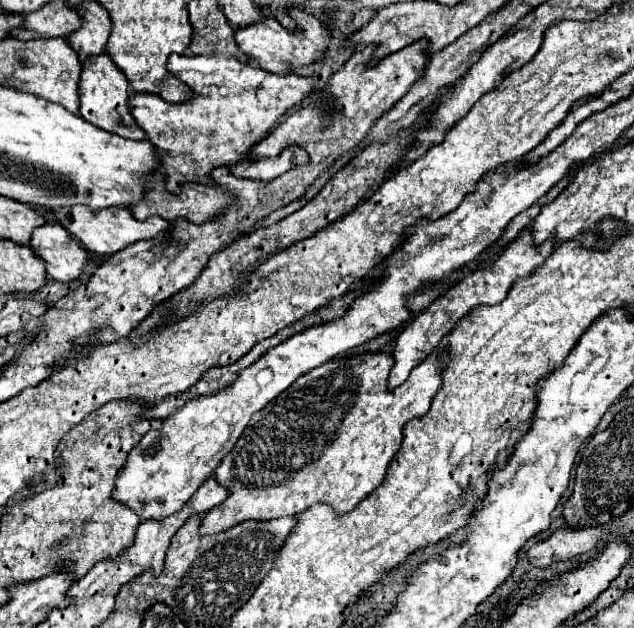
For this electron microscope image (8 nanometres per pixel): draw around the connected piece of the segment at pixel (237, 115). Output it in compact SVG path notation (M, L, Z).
M173 53L167 61L167 69L179 77L185 85L189 85L195 91L195 97L187 103L169 103L157 95L145 95L137 93L131 97L131 115L137 119L139 127L145 129L149 141L157 147L159 157L165 163L167 171L167 189L171 185L183 185L183 183L201 183L215 187L217 183L211 177L211 171L217 167L231 169L233 175L249 177L249 179L261 179L261 181L273 181L279 175L287 173L289 169L297 165L309 163L309 153L301 149L299 145L289 145L285 151L277 157L265 157L265 159L249 159L249 151L253 145L257 145L269 129L293 107L301 105L303 101L313 97L313 81L299 75L273 75L265 69L259 69L257 65L241 63L225 53L213 53L213 55L177 55Z

